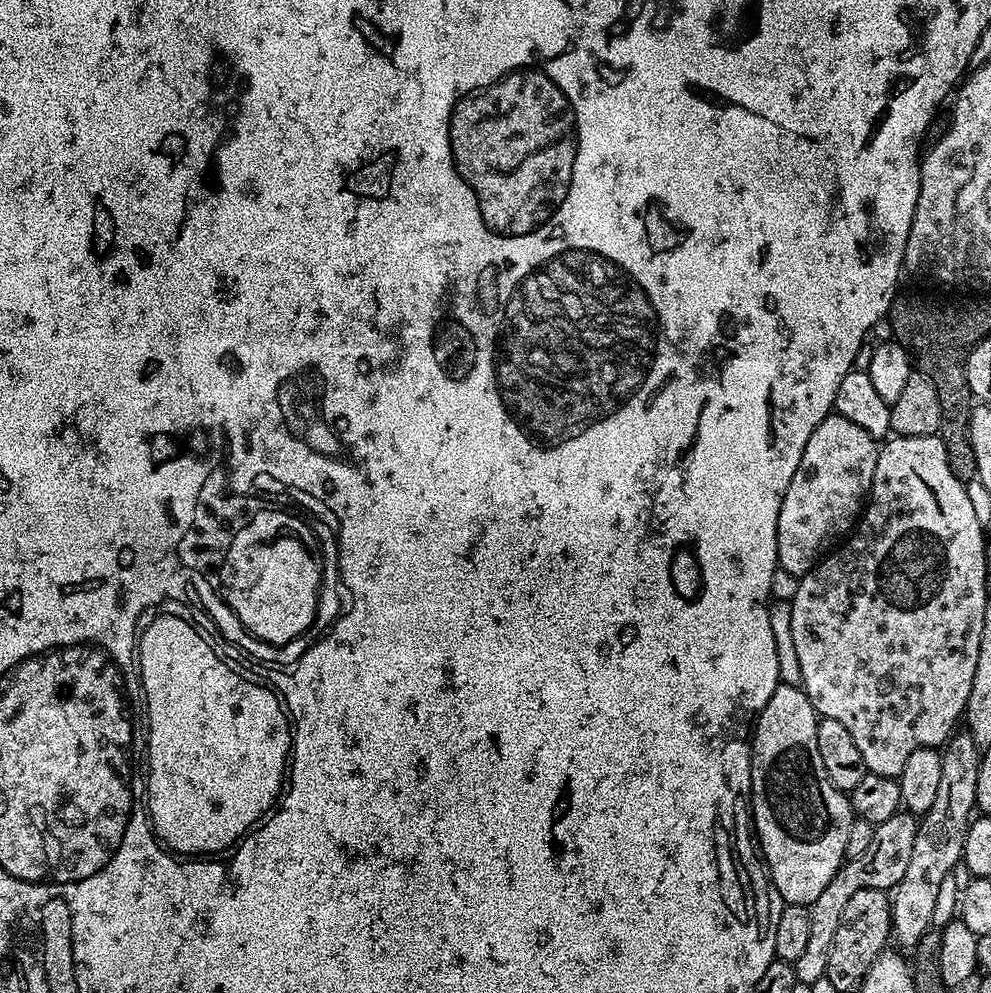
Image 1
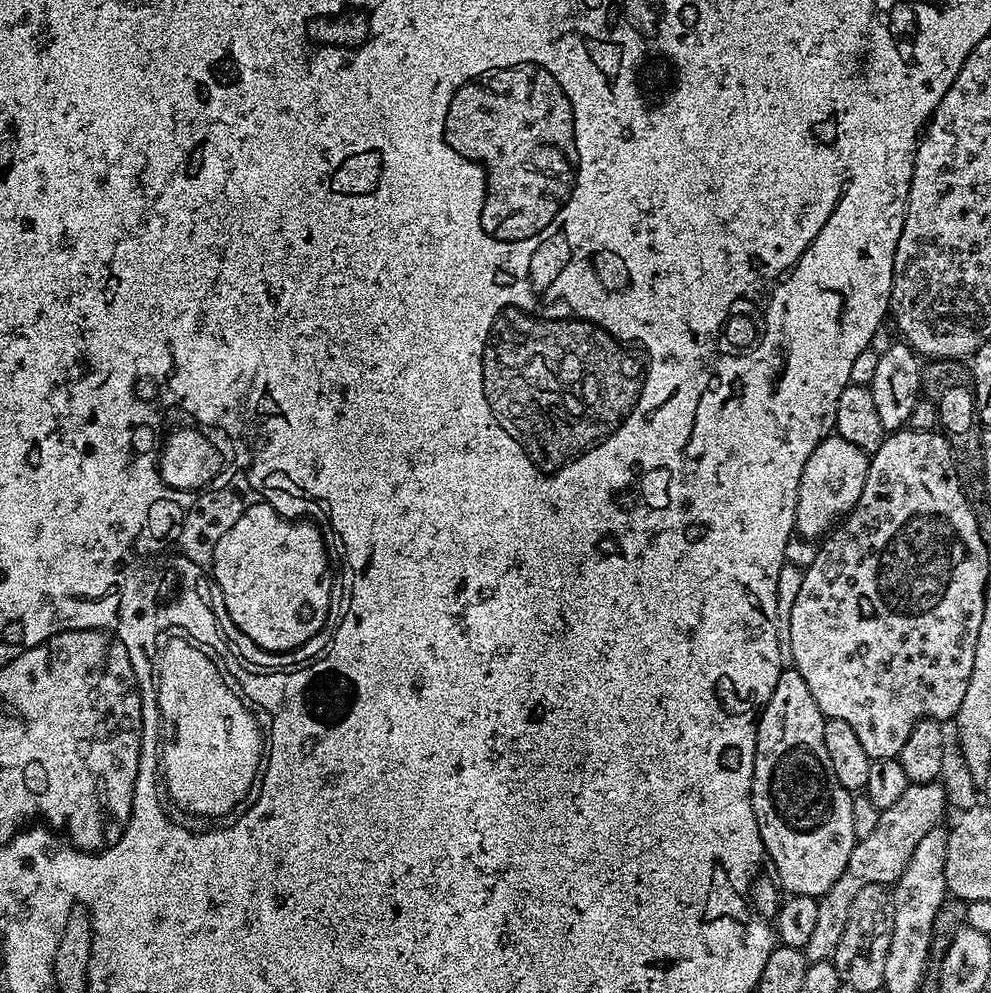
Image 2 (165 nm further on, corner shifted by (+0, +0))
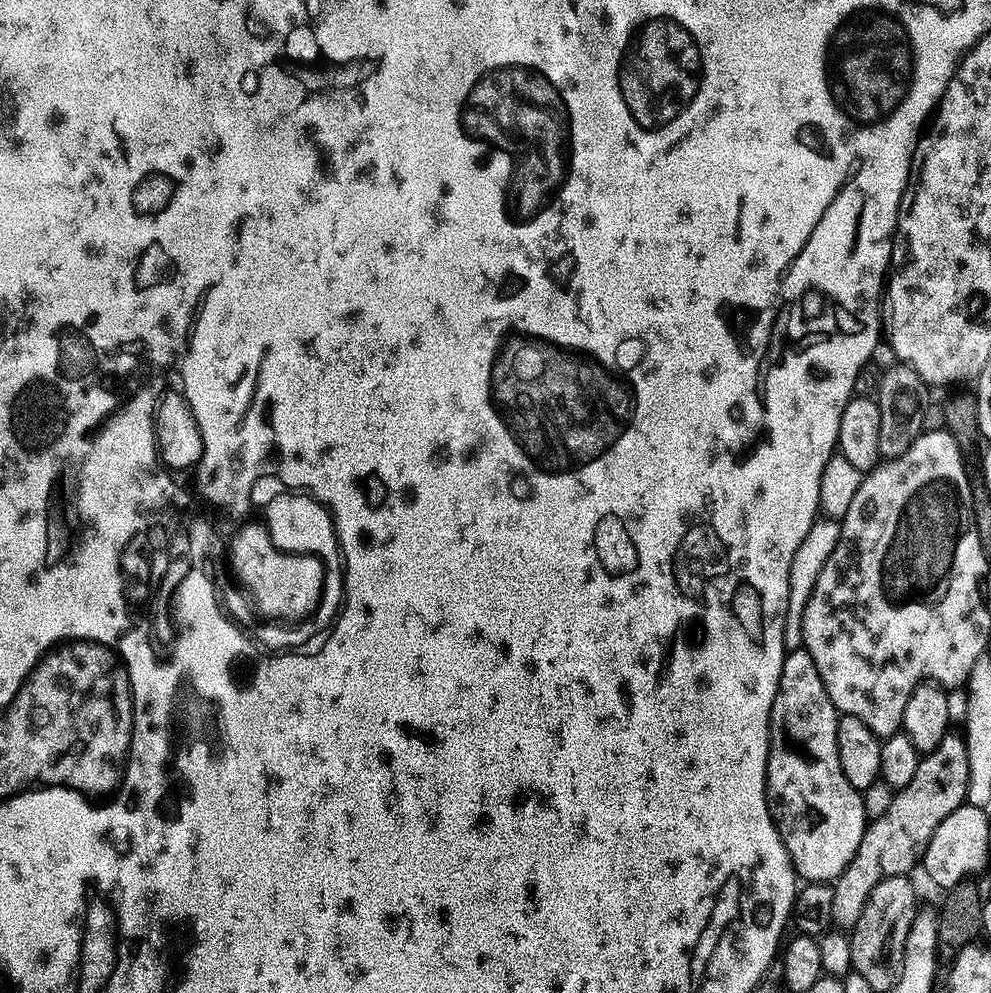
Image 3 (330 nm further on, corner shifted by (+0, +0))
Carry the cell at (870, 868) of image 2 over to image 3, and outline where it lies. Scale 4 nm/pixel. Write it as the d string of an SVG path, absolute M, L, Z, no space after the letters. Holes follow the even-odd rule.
M947 734L942 738L942 742L934 751L927 753L921 759L918 770L914 773L914 778L904 788L895 793L893 801L887 807L886 814L877 820L871 821L865 827L862 834L862 842L858 842L858 850L854 858L846 866L846 870L841 876L836 877L832 884L834 890L834 914L832 923L837 929L851 930L858 922L858 914L866 906L866 898L874 886L878 886L880 880L885 880L888 876L908 876L911 868L921 863L924 858L924 851L934 838L934 830L954 814L961 804L965 803L968 795L968 747L964 744L963 735Z

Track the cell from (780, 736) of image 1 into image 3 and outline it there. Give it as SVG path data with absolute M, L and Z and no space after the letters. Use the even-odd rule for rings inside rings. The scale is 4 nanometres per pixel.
M804 647L785 655L768 738L768 809L796 875L804 882L832 882L841 876L862 842L866 827L861 789L846 782L838 762L838 713Z

